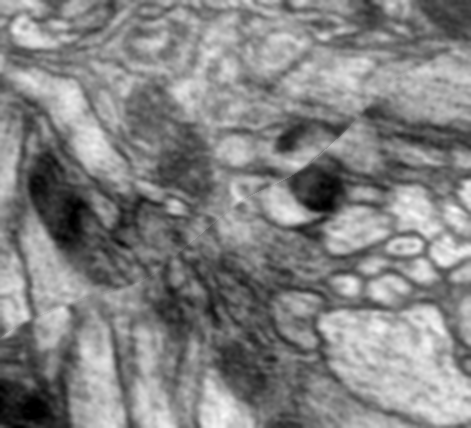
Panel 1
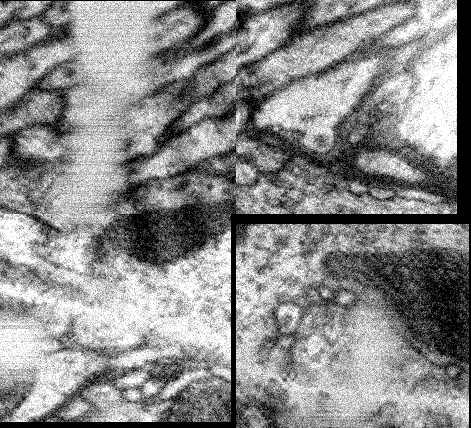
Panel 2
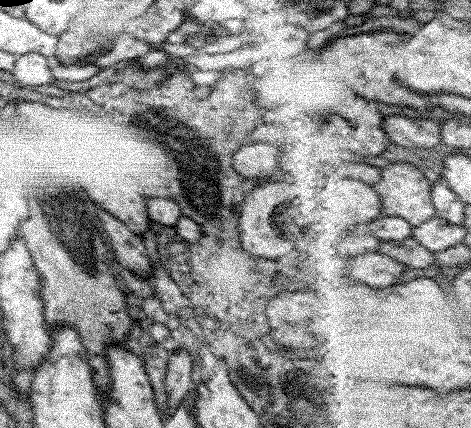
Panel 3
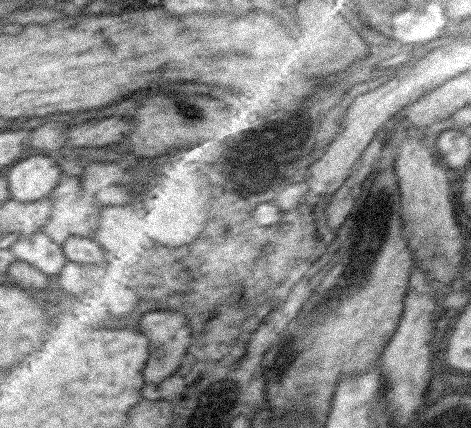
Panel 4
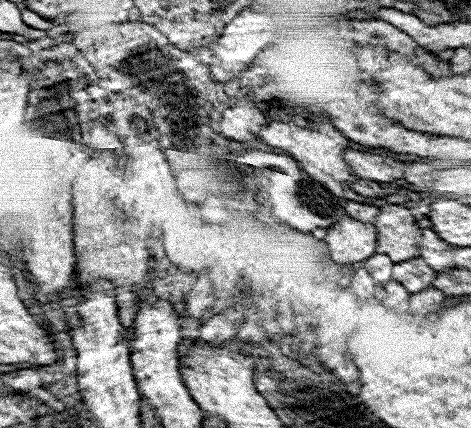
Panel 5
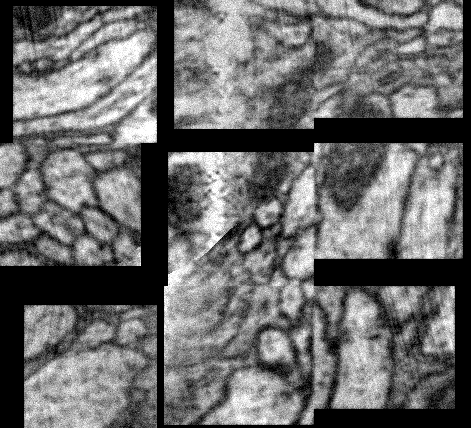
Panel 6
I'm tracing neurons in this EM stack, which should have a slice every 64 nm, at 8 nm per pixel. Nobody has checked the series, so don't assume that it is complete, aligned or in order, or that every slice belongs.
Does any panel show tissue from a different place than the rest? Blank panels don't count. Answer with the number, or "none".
2

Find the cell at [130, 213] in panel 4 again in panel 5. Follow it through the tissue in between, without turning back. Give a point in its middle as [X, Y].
[353, 240]

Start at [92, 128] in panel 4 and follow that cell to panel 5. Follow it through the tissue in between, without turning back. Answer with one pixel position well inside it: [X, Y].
[377, 169]

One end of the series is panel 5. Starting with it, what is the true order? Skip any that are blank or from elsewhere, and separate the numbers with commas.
5, 6, 3, 1, 4

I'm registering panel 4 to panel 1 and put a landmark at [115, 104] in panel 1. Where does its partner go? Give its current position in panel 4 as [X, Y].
[321, 122]

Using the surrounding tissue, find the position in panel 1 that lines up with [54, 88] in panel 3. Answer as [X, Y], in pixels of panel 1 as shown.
[50, 54]

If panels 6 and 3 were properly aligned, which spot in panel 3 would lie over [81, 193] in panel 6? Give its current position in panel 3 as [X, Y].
[402, 208]

